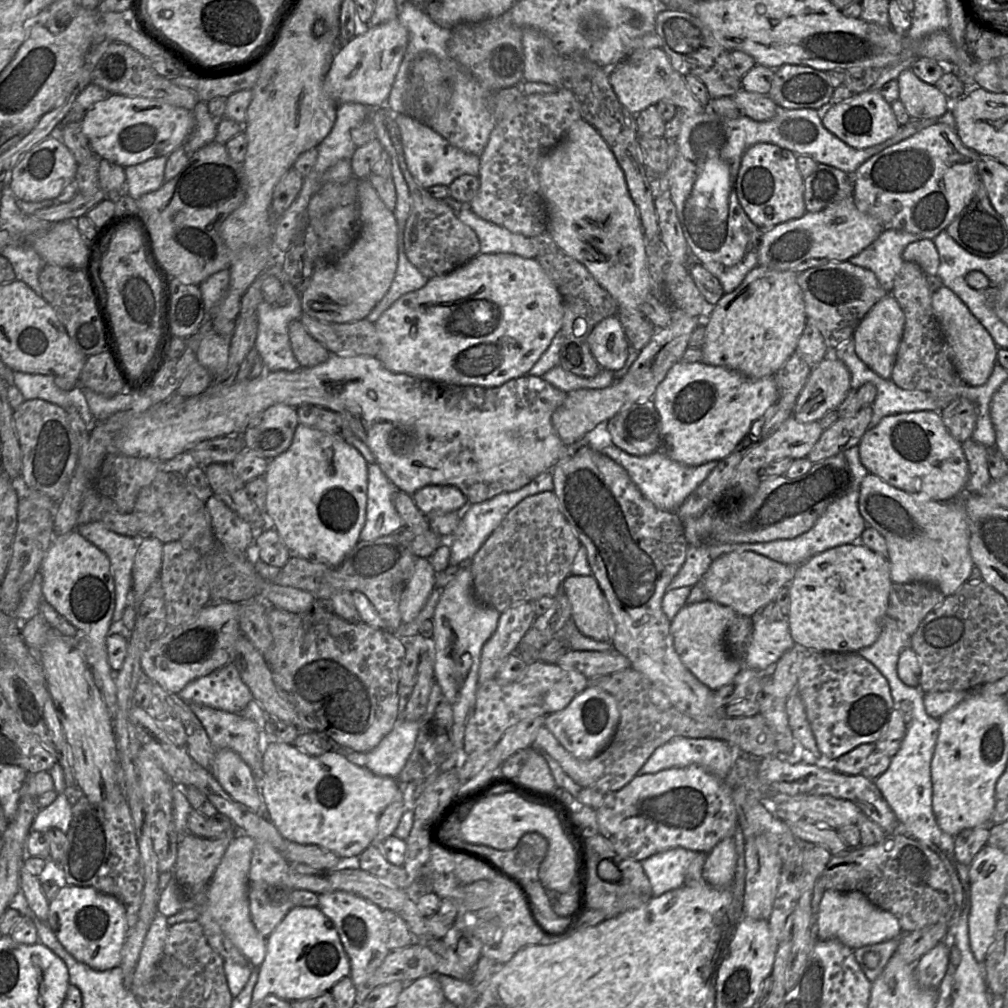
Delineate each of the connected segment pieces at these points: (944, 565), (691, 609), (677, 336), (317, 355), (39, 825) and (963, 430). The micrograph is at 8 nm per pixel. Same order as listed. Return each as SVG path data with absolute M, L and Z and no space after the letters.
M868 473L860 486L858 508L867 526L876 529L886 540L889 550L890 576L894 584L927 583L935 586L947 597L953 595L968 581L974 563L969 551L970 530L964 498L939 502L928 497L917 497Z
M707 599L684 605L670 623L674 647L681 662L712 691L731 683L745 667L744 662L732 657L725 647L726 631L736 616L732 608Z
M673 309L670 324L656 330L622 379L603 389L578 389L568 392L563 404L551 417L553 428L560 440L565 445L576 444L593 429L601 432L601 427L624 408L636 402L652 399L657 386L669 369L682 359L692 332L701 321Z
M300 320L289 325L289 338L292 351L301 367L309 368L324 363L331 353L316 340Z
M58 793L58 796L50 805L37 813L31 830L44 833L52 828L58 828L67 833L71 819L72 805L64 793Z
M966 398L957 399L939 413L956 441L963 443L971 439L978 417L977 407L972 401Z

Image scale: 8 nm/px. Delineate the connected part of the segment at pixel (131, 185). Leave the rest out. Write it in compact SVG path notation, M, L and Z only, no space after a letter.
M168 156L149 159L141 164L124 167L126 194L134 200L158 190L164 184L164 173Z

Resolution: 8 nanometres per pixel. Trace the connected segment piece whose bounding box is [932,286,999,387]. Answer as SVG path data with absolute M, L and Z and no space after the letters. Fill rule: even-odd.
M944 286L932 294L932 309L960 378L970 386L984 385L990 378L997 363L999 349L991 335L961 299Z

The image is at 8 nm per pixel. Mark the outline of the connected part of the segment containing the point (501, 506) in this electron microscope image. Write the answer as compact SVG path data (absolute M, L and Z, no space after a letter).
M545 471L516 491L501 493L481 503L469 504L462 514L456 530L446 540L450 550L449 565L461 566L468 563L512 508L530 496L541 492L553 492L553 489L551 471Z

